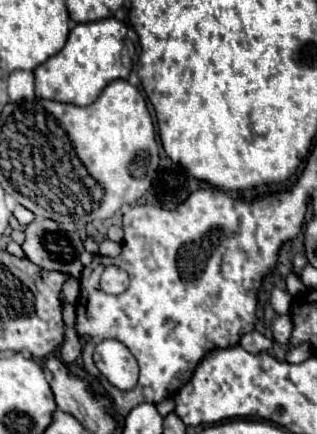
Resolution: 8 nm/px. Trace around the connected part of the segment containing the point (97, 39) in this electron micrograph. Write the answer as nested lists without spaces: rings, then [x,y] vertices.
[[[114,17],[76,25],[70,31],[64,49],[34,69],[36,95],[42,99],[72,103],[80,107],[94,103],[108,83],[120,77],[128,79],[132,71],[135,47],[127,37],[127,31],[128,27]]]

